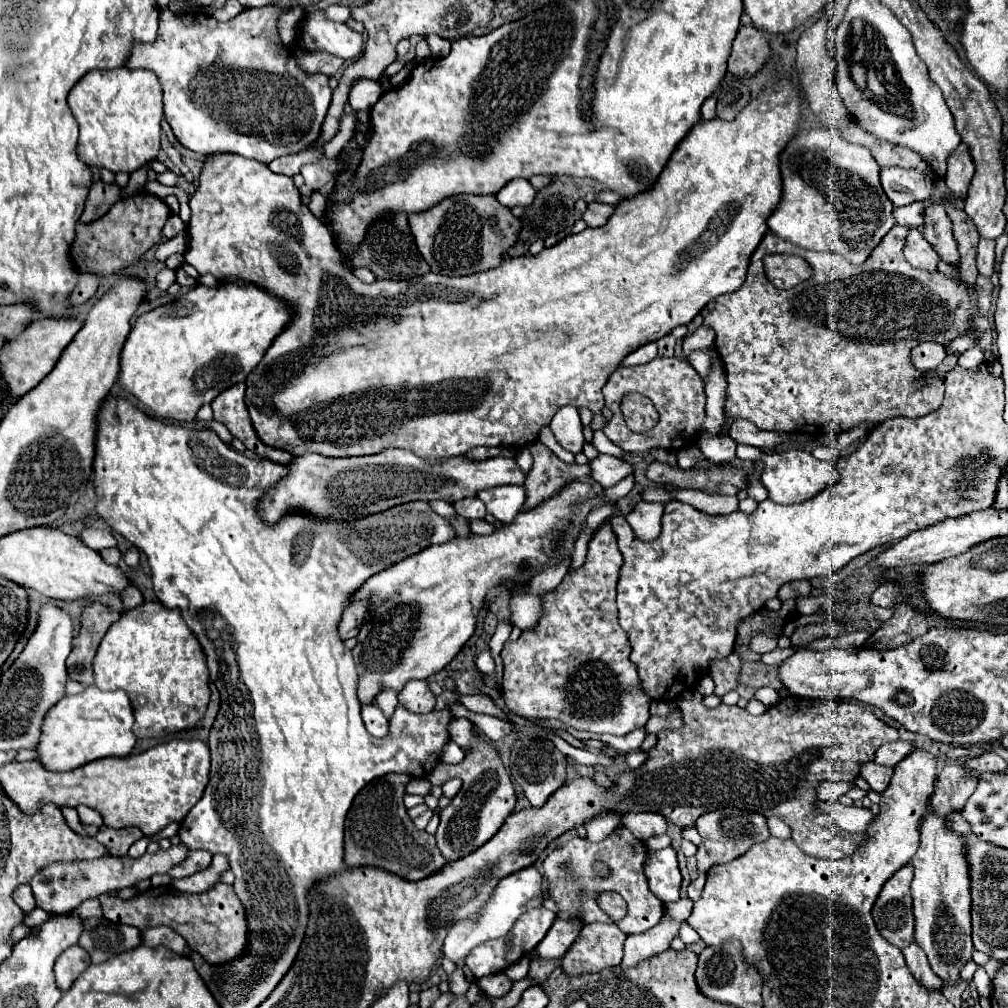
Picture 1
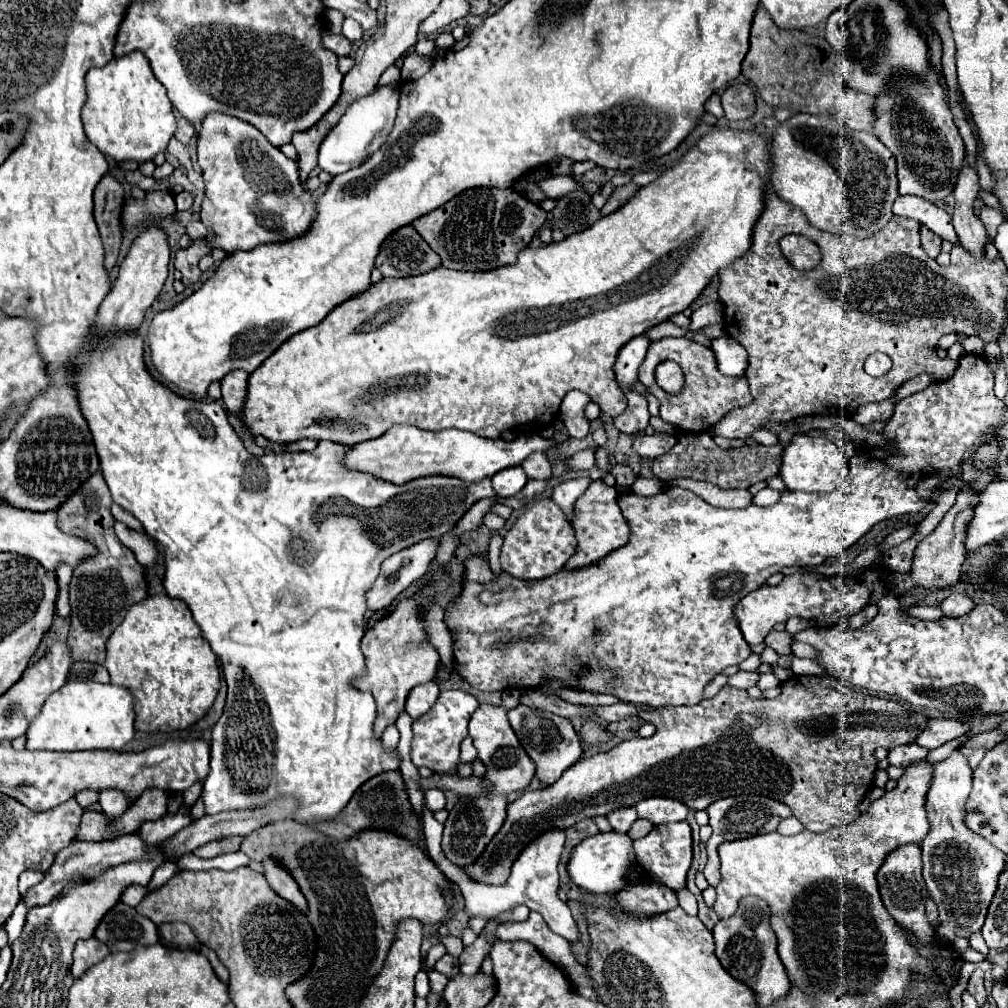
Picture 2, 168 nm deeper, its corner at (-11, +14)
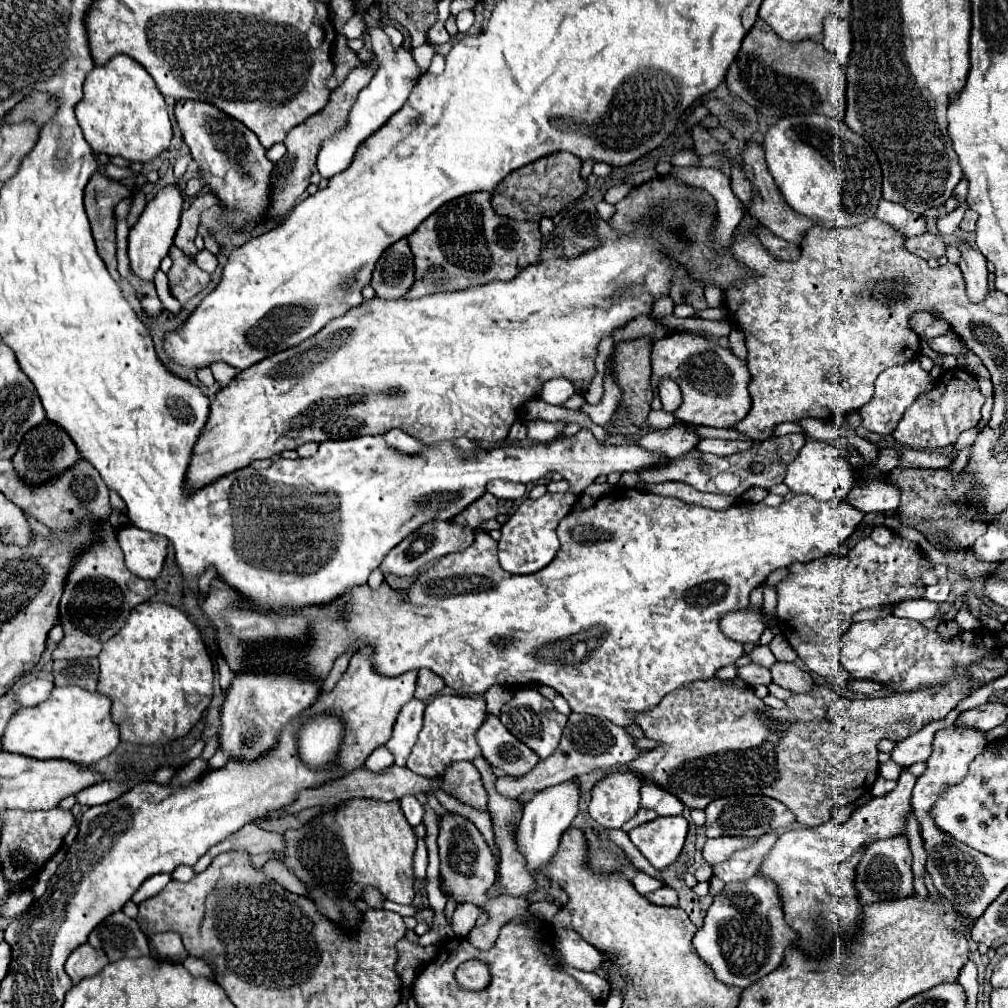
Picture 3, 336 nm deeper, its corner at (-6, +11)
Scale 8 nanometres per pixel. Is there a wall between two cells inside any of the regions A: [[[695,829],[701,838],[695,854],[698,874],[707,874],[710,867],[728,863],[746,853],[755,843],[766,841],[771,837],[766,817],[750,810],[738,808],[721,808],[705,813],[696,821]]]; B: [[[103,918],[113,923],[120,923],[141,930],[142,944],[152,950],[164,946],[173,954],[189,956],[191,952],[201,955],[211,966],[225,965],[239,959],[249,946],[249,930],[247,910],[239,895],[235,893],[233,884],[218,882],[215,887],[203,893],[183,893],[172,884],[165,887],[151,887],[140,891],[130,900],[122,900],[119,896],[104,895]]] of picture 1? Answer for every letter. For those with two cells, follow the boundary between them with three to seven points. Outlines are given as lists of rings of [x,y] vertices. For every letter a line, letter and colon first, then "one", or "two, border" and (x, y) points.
A: one
B: two, border (141, 930), (149, 926), (169, 926), (184, 939), (191, 951)

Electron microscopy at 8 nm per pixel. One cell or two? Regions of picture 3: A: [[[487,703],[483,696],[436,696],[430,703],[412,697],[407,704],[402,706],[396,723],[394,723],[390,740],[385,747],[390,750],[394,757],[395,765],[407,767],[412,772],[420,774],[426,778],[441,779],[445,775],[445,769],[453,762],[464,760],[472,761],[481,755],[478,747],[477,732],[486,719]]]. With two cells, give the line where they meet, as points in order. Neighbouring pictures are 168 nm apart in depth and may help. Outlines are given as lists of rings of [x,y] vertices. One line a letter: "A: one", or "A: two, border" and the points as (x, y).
A: two, border (427, 703), (422, 714), (422, 726), (411, 747), (407, 766)

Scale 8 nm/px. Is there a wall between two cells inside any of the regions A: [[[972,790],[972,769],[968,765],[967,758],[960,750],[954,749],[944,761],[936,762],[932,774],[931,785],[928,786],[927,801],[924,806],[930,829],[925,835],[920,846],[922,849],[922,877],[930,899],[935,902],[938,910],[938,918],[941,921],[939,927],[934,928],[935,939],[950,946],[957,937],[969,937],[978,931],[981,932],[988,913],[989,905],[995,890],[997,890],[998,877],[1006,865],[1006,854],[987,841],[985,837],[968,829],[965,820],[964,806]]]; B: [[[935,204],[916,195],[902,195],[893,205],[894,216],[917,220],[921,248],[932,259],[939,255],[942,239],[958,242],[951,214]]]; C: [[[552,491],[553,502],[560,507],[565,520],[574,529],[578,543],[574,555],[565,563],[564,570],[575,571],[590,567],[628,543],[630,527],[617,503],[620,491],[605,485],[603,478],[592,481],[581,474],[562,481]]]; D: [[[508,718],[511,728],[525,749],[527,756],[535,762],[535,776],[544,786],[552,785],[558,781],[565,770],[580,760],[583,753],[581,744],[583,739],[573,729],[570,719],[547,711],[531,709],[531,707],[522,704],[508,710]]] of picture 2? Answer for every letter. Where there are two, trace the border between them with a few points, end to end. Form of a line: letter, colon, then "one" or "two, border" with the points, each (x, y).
A: one
B: two, border (919, 225), (921, 223), (924, 224), (942, 238)
C: two, border (592, 481), (574, 502), (572, 525)
D: one

